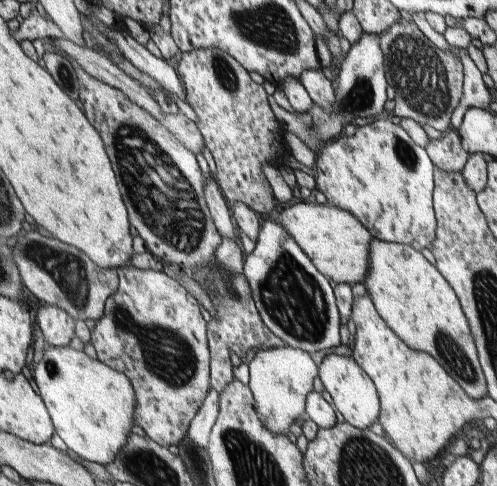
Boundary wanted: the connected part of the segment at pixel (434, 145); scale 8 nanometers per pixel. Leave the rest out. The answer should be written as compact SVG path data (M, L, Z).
M449 129L438 140L429 139L425 150L435 167L448 173L461 174L470 156L455 129Z

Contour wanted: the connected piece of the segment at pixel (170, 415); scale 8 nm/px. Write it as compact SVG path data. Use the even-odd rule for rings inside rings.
M122 267L118 270L119 290L107 301L106 312L101 320L96 321L96 327L91 331L91 344L96 349L98 359L109 368L123 373L135 388L135 425L140 426L146 433L146 437L156 442L159 446L169 447L178 445L190 431L192 420L198 415L200 408L206 402L208 392L211 391L211 354L208 354L208 342L206 340L206 322L202 318L200 306L194 296L188 296L186 288L180 286L176 280L167 276L164 272L155 272L152 270L139 270L135 267Z

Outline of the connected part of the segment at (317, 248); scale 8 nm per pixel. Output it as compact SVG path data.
M296 199L280 214L279 224L295 240L324 277L334 283L363 283L367 277L371 233L351 213L320 205L312 200Z

